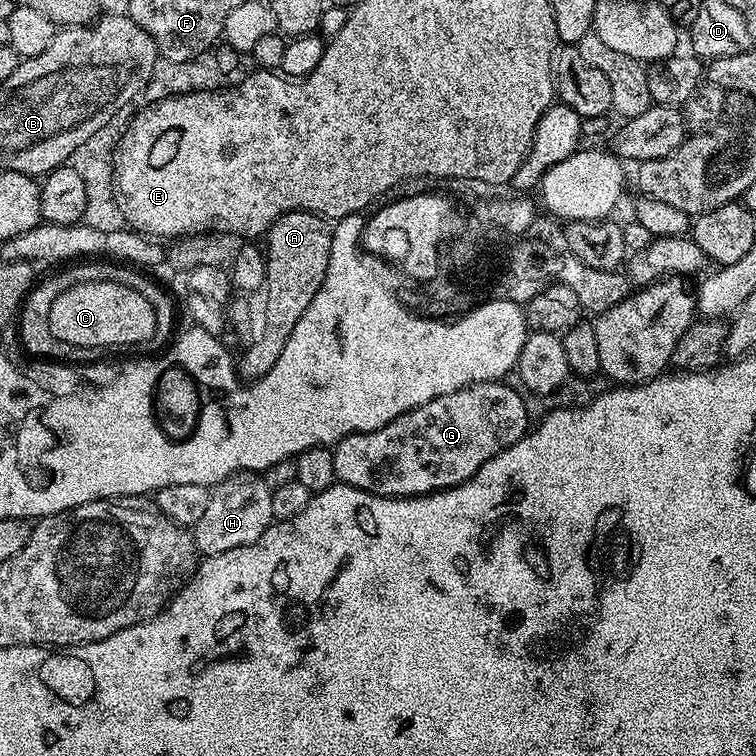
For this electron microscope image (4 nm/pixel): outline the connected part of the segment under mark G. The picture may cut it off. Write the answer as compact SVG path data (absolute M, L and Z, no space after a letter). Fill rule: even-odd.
M487 380L442 394L369 432L355 432L334 445L337 481L375 496L429 496L471 478L490 458L529 431L528 408L508 382Z

